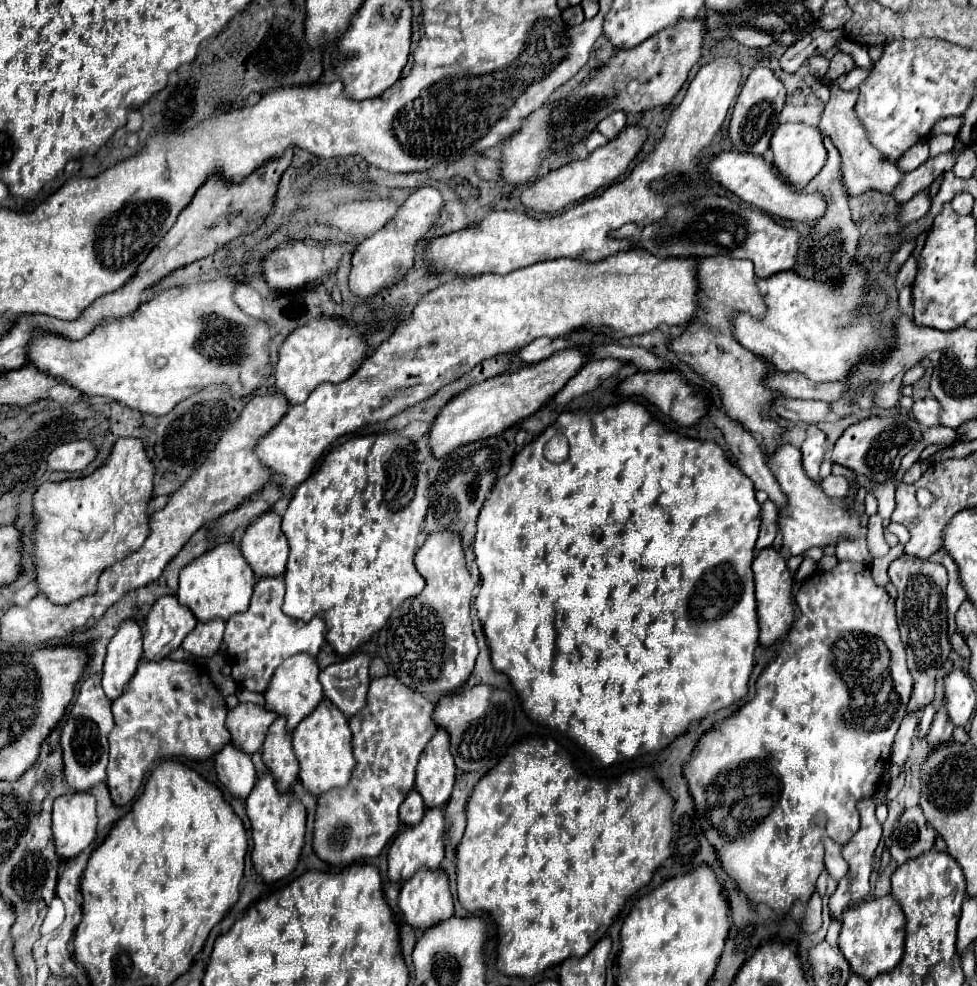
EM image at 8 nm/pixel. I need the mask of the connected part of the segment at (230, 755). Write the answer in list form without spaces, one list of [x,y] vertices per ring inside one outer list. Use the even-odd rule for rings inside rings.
[[[231,743],[215,755],[215,771],[217,779],[237,799],[247,799],[247,795],[257,783],[257,773],[251,763],[251,757],[241,749],[235,749]]]

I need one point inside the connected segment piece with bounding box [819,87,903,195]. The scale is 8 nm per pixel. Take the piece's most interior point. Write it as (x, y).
(864, 167)

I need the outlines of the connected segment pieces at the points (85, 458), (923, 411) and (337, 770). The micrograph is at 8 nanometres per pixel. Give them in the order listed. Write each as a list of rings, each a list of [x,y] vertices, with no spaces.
[[[73,441],[55,447],[47,455],[51,471],[81,471],[97,457],[97,447],[93,441]]]
[[[917,399],[909,409],[909,415],[923,423],[923,427],[935,427],[939,425],[939,403],[937,399]]]
[[[323,699],[315,707],[315,711],[295,727],[293,751],[299,761],[299,781],[311,795],[321,795],[329,789],[345,787],[355,767],[355,759],[351,753],[349,721],[343,717],[341,711],[337,711],[337,707],[329,699]]]

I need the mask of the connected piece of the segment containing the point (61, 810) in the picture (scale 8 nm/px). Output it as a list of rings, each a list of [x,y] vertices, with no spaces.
[[[67,793],[53,803],[53,841],[61,859],[71,859],[95,841],[97,813],[95,797],[89,793]]]

